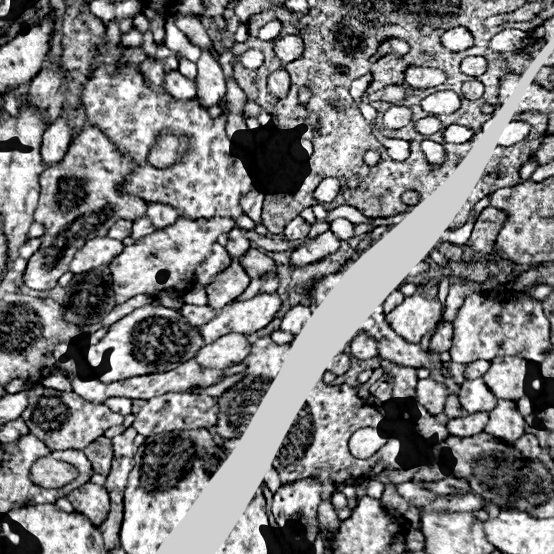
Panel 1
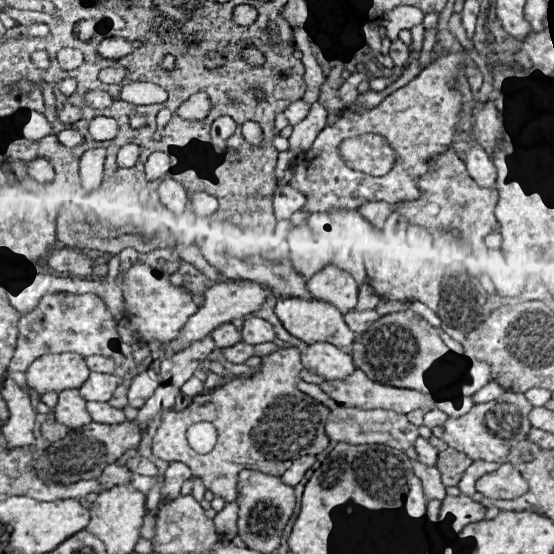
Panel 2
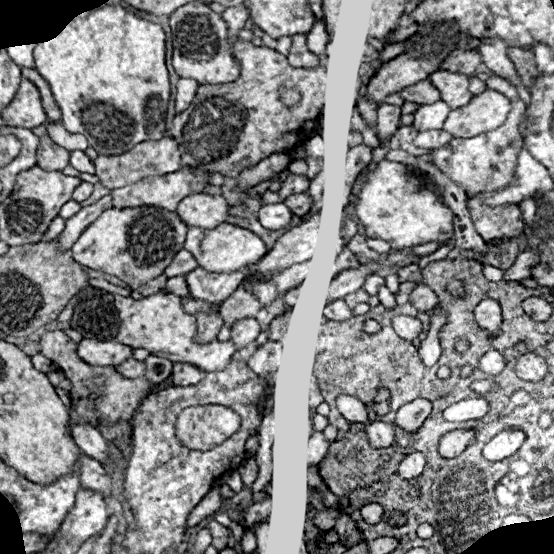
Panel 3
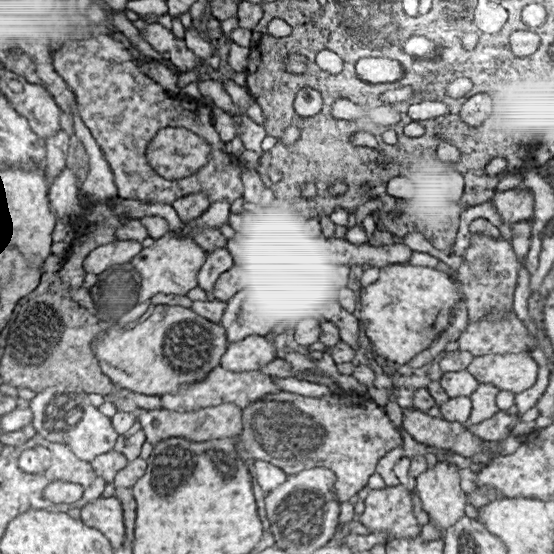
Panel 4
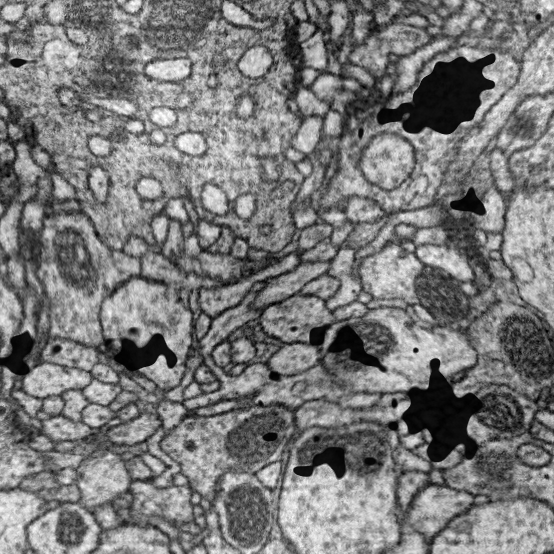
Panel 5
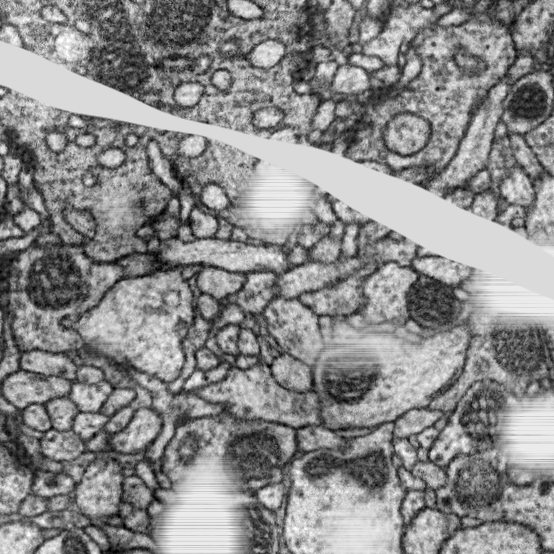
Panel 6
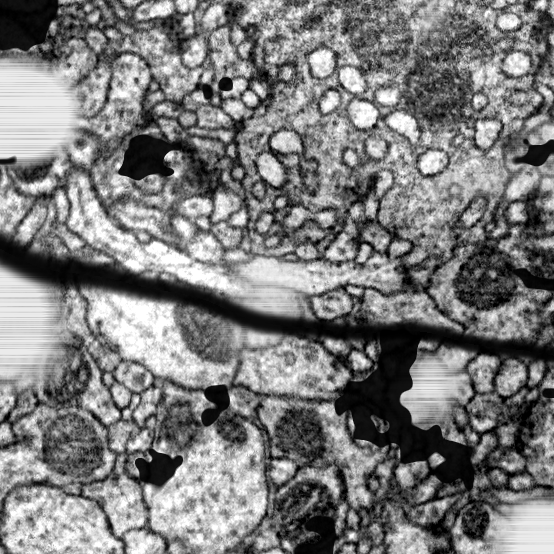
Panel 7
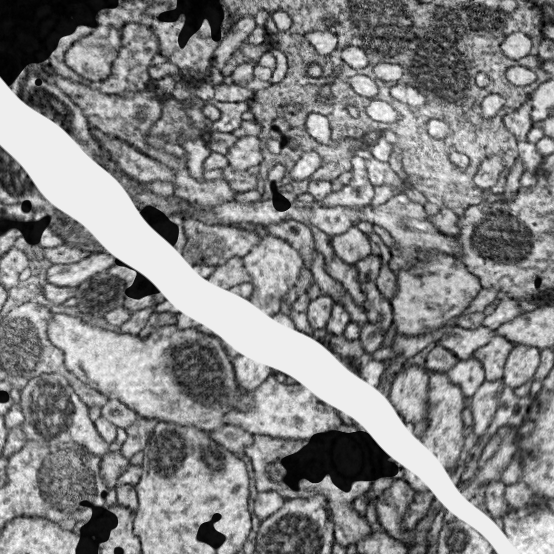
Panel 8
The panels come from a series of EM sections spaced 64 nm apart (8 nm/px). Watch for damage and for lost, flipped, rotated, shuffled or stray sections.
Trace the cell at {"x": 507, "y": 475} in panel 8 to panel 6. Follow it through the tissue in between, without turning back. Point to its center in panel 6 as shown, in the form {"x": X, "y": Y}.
{"x": 47, "y": 485}

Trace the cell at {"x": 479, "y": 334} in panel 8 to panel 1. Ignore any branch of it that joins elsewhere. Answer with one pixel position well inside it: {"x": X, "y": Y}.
{"x": 474, "y": 396}

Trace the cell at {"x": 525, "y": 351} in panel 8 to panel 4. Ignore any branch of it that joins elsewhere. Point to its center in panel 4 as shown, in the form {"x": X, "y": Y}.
{"x": 504, "y": 399}

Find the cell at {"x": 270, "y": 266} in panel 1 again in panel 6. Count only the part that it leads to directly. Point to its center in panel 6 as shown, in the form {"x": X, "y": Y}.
{"x": 328, "y": 250}

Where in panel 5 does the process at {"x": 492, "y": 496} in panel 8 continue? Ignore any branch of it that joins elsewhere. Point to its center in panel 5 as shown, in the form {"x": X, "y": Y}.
{"x": 65, "y": 476}

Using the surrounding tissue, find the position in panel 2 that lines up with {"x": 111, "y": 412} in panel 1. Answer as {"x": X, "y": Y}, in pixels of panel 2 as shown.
{"x": 440, "y": 425}

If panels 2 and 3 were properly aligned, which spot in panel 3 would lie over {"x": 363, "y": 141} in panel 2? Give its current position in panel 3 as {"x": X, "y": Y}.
{"x": 217, "y": 435}

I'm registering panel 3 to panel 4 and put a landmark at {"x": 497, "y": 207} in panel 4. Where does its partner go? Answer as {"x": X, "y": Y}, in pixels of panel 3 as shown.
{"x": 525, "y": 272}

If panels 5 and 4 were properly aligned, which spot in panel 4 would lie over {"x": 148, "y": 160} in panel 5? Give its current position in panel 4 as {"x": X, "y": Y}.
{"x": 402, "y": 162}

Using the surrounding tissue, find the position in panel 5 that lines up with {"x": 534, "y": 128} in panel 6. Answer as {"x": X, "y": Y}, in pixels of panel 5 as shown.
{"x": 520, "y": 155}

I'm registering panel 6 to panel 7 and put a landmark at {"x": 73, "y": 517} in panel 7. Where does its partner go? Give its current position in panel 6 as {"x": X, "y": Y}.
{"x": 473, "y": 549}

